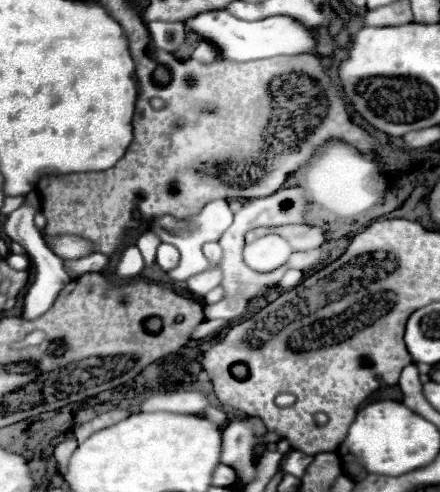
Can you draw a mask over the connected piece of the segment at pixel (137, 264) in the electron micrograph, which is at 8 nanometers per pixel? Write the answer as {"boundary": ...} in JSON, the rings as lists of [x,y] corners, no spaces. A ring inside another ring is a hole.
{"boundary":[[[126,246],[120,254],[118,266],[116,266],[116,278],[118,280],[132,280],[138,278],[140,272],[144,268],[144,260],[142,254],[136,246]]]}

